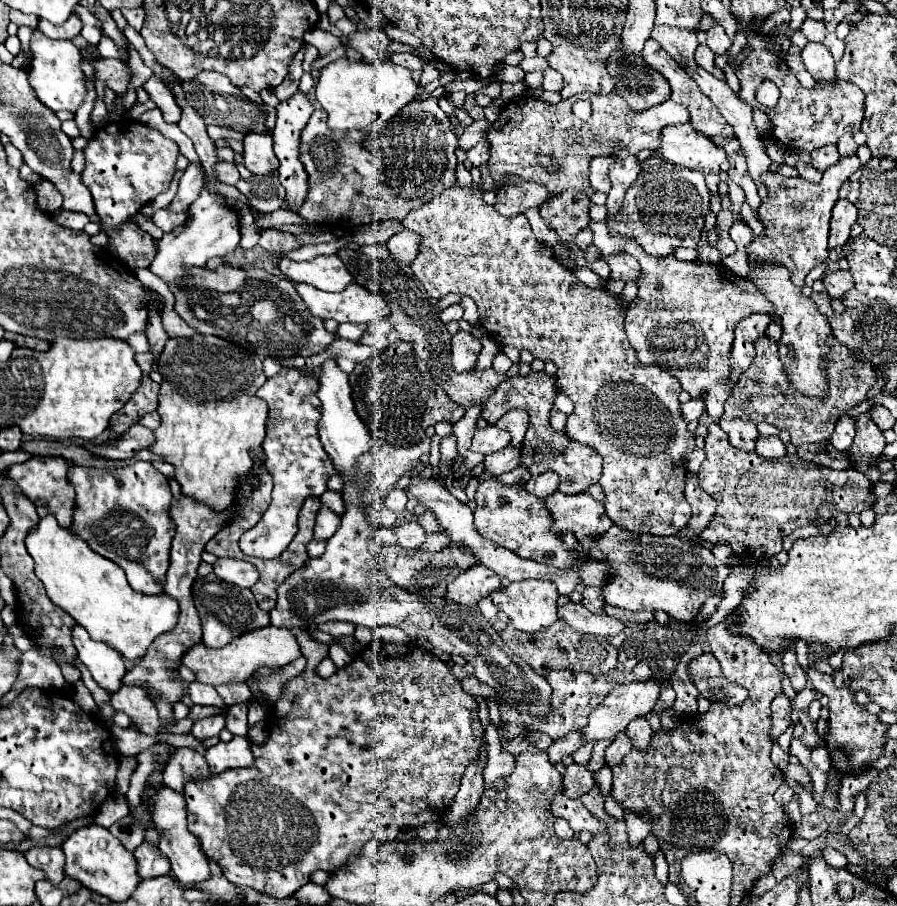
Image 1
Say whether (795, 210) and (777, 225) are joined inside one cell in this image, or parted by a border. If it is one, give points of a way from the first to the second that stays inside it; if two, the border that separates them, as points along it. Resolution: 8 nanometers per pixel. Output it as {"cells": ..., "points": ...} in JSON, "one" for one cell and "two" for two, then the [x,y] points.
{"cells":"one","points":[[787,219]]}

